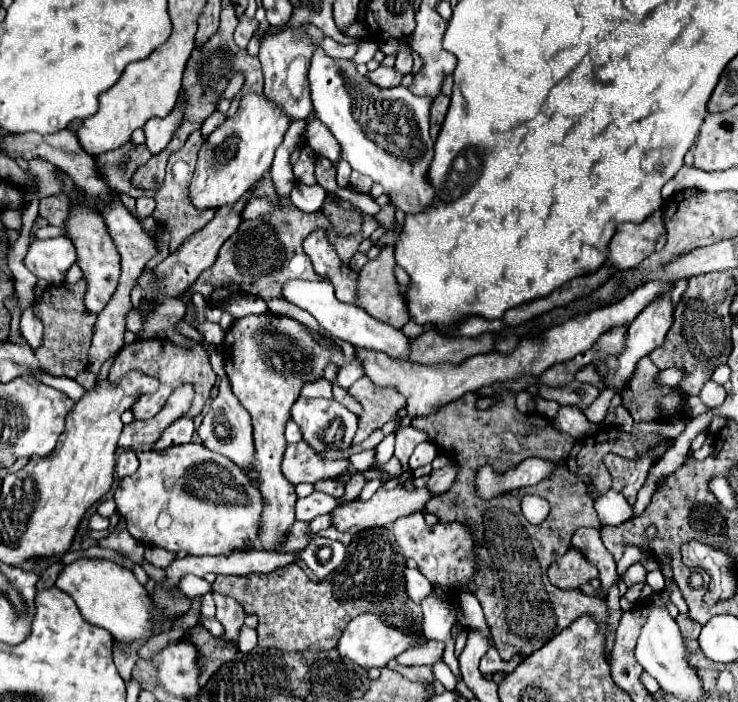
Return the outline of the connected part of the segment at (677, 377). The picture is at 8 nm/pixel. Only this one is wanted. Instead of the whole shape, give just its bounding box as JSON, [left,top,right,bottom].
[657,366,683,386]

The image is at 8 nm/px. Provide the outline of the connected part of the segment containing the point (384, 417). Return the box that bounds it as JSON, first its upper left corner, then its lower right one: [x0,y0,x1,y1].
[349,376,405,444]

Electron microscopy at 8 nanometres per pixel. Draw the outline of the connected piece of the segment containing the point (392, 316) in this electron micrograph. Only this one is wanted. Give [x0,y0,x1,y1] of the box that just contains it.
[357,246,409,328]

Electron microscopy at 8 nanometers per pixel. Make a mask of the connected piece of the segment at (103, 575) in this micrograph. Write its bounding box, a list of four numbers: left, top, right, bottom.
[55,558,153,642]

